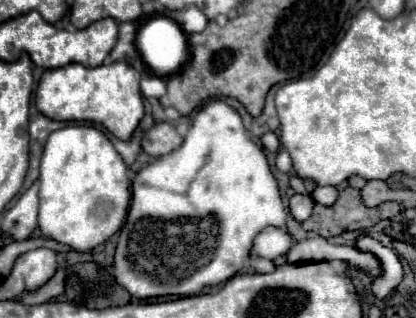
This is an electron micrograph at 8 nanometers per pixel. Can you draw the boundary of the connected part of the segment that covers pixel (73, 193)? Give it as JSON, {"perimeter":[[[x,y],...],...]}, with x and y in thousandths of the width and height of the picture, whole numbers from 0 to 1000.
{"perimeter":[[[159,396],[120,421],[96,509],[91,717],[111,748],[212,792],[288,723],[313,648],[303,516],[269,447],[221,396]]]}

